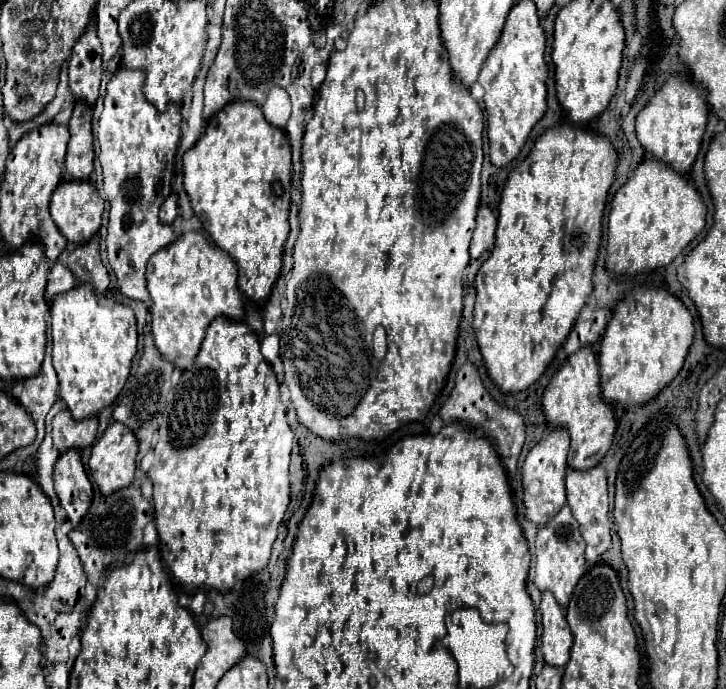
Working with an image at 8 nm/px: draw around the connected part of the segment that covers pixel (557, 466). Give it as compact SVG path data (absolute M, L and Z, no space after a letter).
M552 427L548 437L538 441L532 451L528 453L524 465L522 465L522 485L524 485L524 505L526 505L526 517L536 525L546 525L560 507L566 505L566 489L564 489L564 477L568 471L568 457L570 451L570 435L564 427Z

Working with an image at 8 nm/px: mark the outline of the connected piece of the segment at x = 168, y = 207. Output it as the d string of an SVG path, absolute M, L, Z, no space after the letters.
M172 193L160 207L160 223L174 223L174 219L178 217L178 205L176 205L176 195Z

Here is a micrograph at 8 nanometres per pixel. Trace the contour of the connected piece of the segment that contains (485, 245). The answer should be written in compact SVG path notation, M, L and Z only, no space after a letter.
M480 205L474 237L470 243L470 257L472 259L478 259L486 249L490 249L494 245L494 231L496 231L496 215L490 211L490 207Z

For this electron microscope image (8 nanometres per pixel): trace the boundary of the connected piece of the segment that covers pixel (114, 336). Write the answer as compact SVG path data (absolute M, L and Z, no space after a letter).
M74 287L68 295L60 295L54 299L52 309L52 363L60 381L60 399L74 419L88 419L98 415L102 409L110 407L120 395L132 367L132 359L136 357L136 317L130 307L114 303L102 295L96 295L90 287Z

